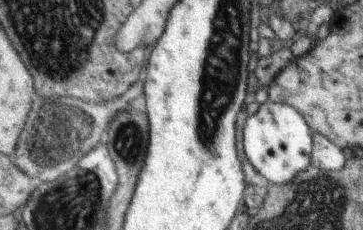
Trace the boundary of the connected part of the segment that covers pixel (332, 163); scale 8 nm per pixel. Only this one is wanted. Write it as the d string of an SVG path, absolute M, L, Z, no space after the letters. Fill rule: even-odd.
M314 132L311 139L310 165L329 172L340 171L346 165L343 151L331 139Z

